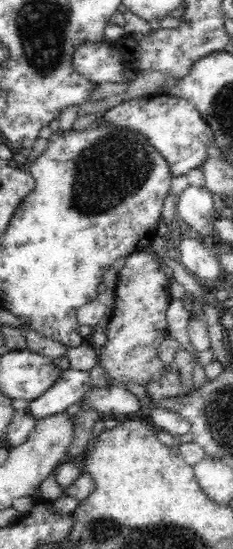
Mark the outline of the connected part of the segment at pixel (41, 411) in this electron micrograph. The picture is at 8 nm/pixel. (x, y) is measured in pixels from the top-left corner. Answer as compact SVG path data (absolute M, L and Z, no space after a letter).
M61 370L60 377L40 397L29 402L26 409L38 421L50 414L74 408L91 387L88 370Z

